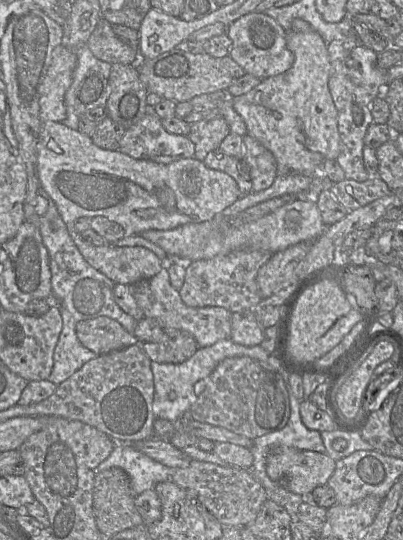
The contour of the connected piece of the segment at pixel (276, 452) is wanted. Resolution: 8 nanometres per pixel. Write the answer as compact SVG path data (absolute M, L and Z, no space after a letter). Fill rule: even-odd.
M285 445L271 446L266 456L266 473L285 490L309 497L318 486L327 484L336 461L326 453L299 450Z

